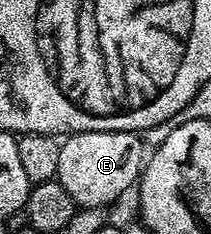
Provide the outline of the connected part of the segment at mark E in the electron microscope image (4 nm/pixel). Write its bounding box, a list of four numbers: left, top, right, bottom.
[56,132,144,210]

